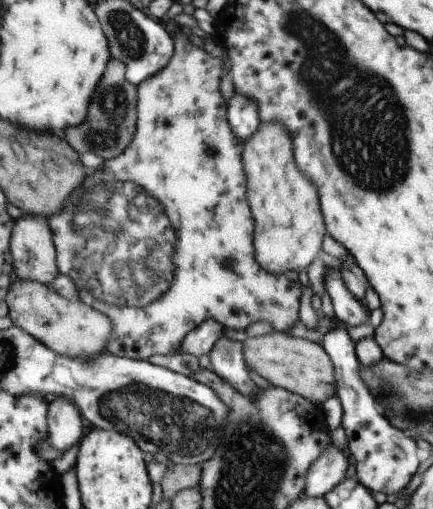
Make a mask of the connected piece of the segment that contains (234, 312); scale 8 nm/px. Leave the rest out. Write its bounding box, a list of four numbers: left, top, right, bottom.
[50,35,300,360]

